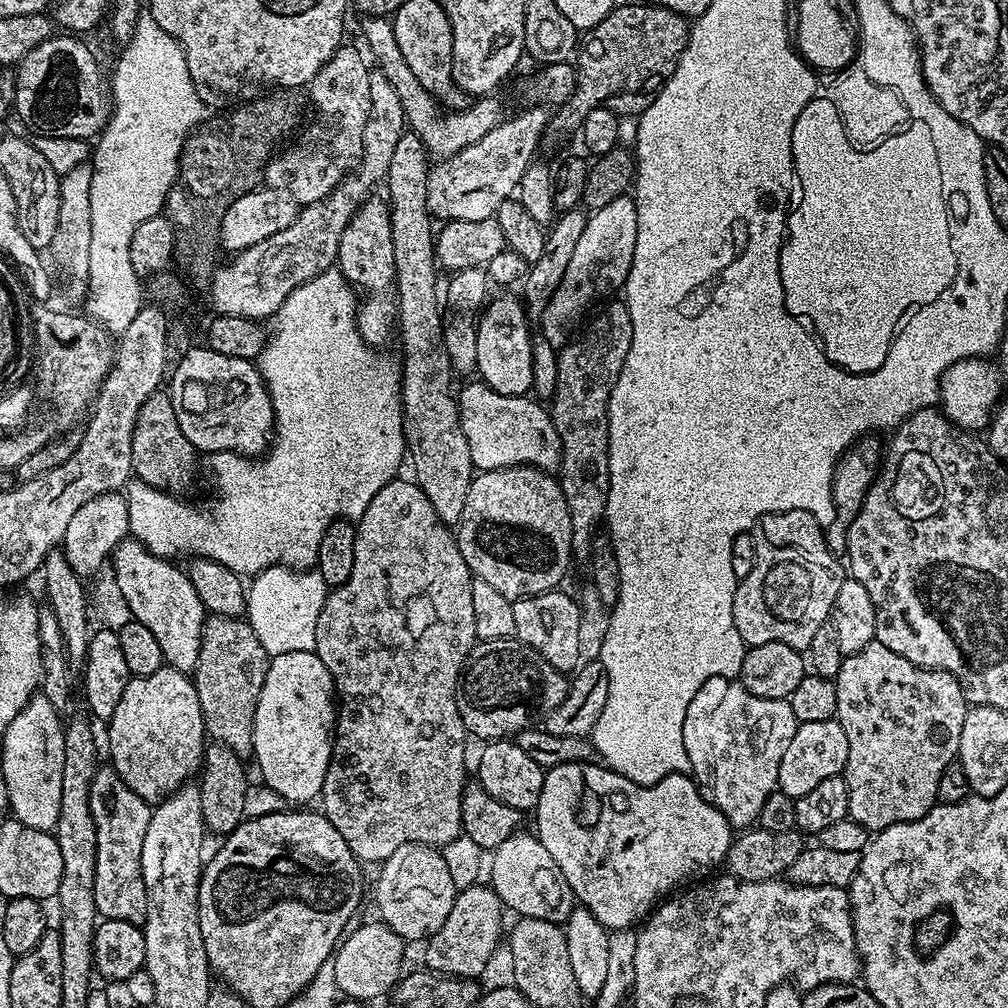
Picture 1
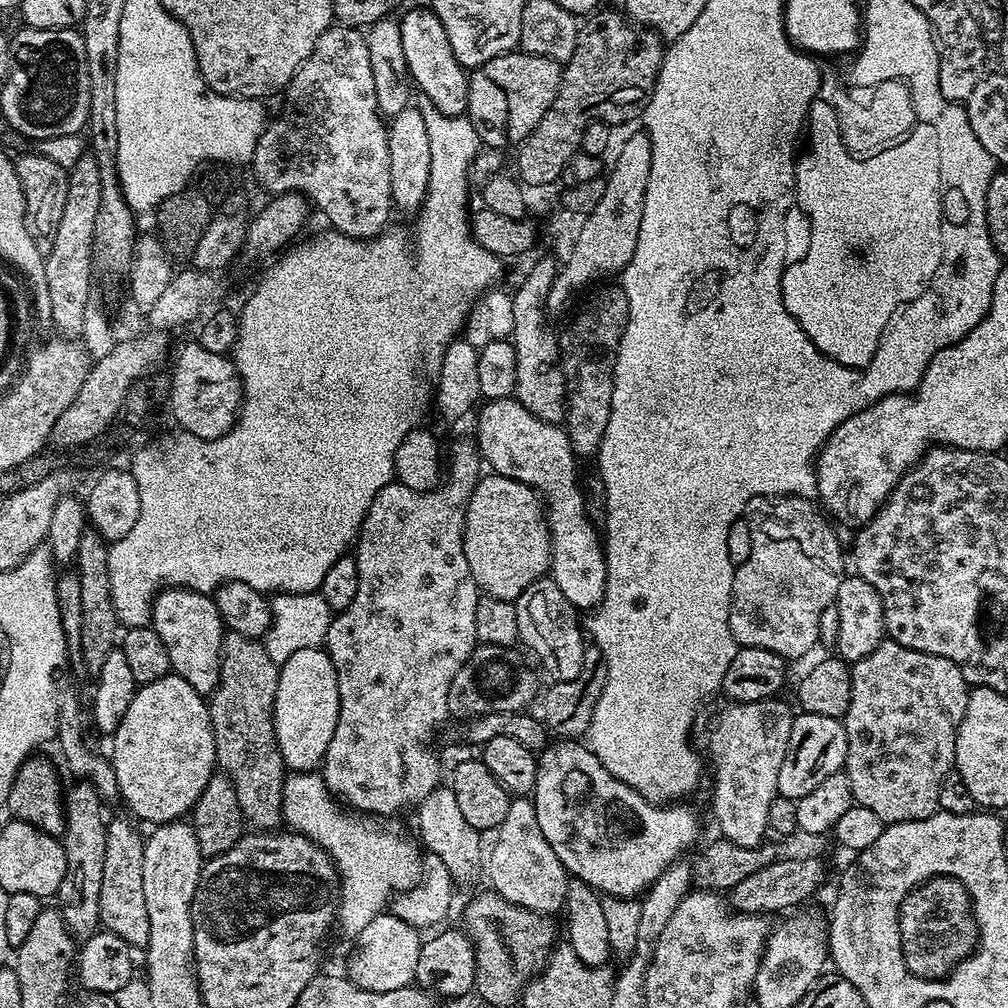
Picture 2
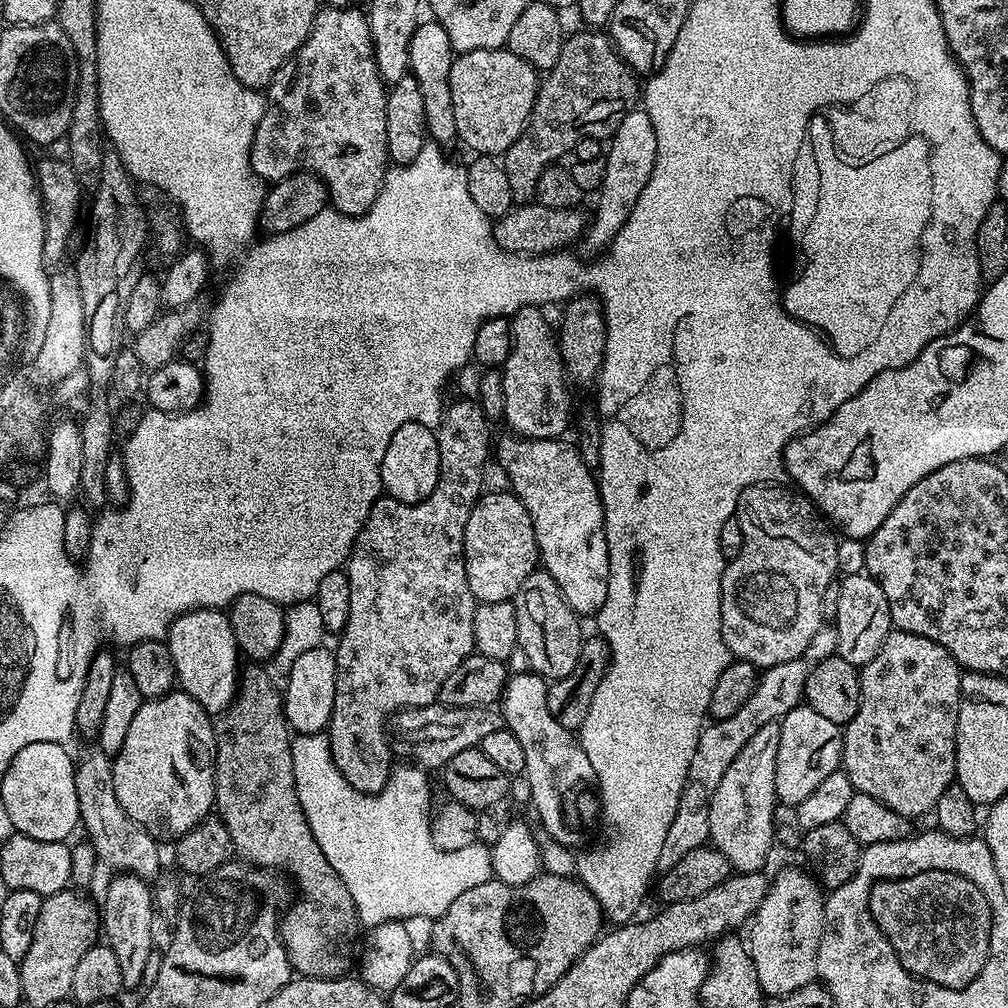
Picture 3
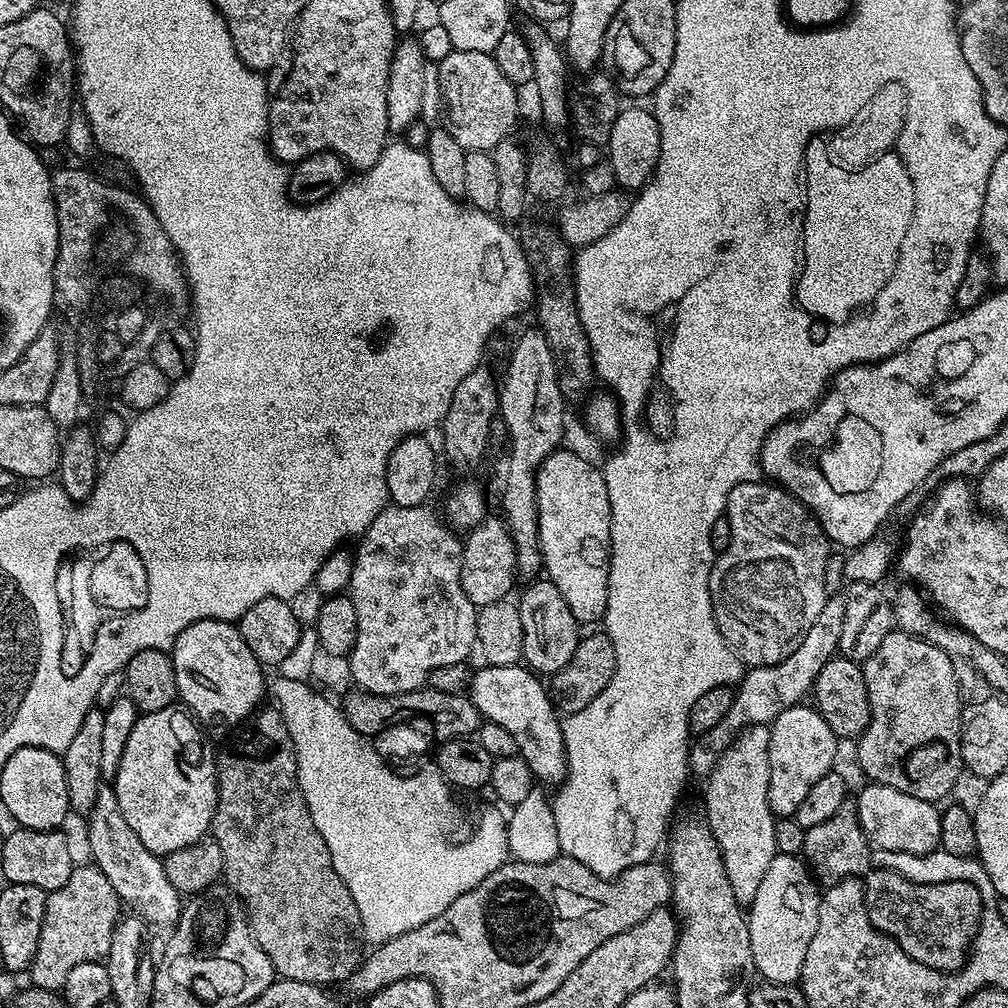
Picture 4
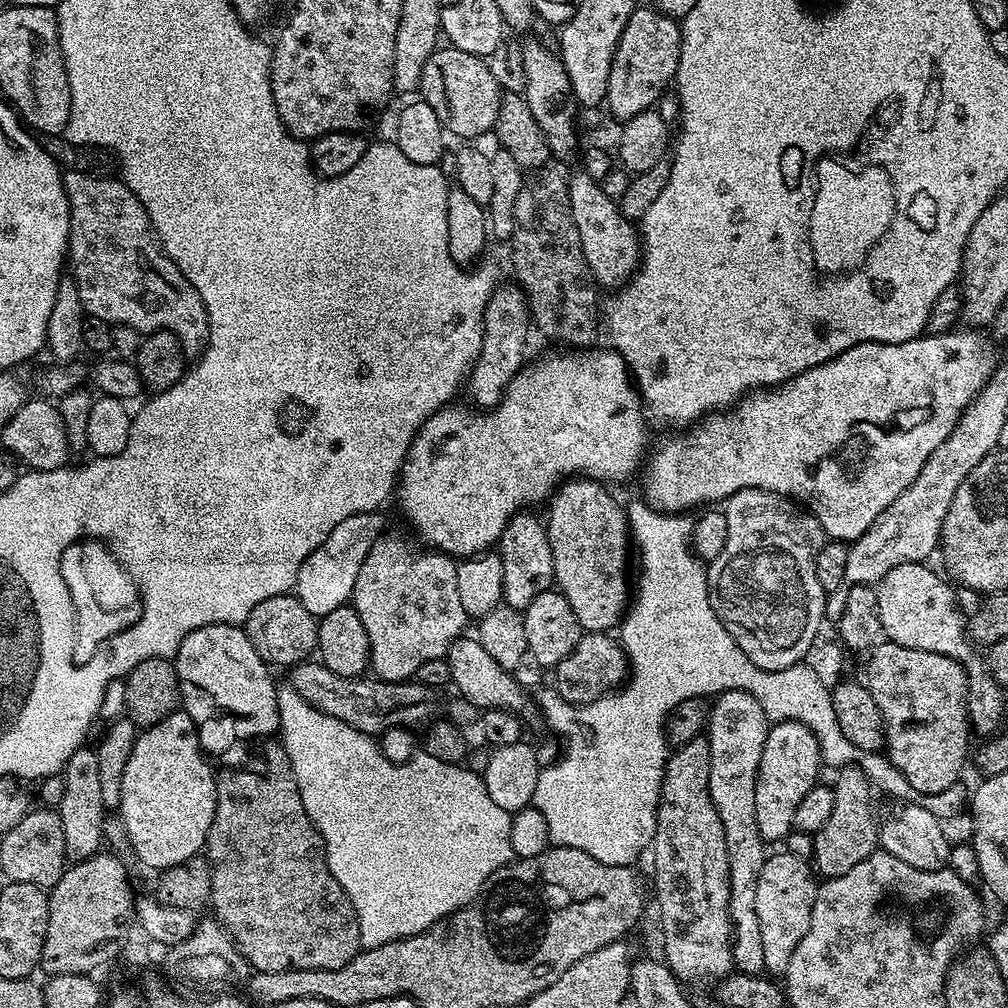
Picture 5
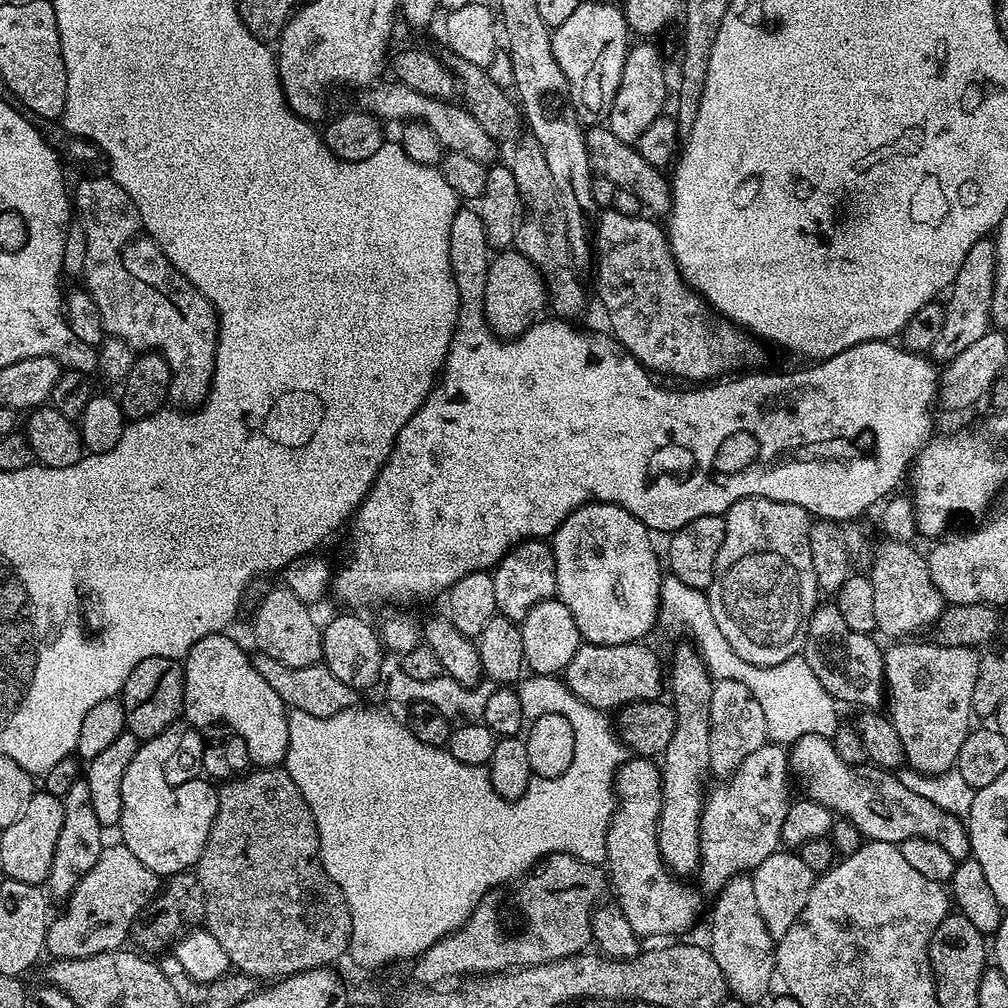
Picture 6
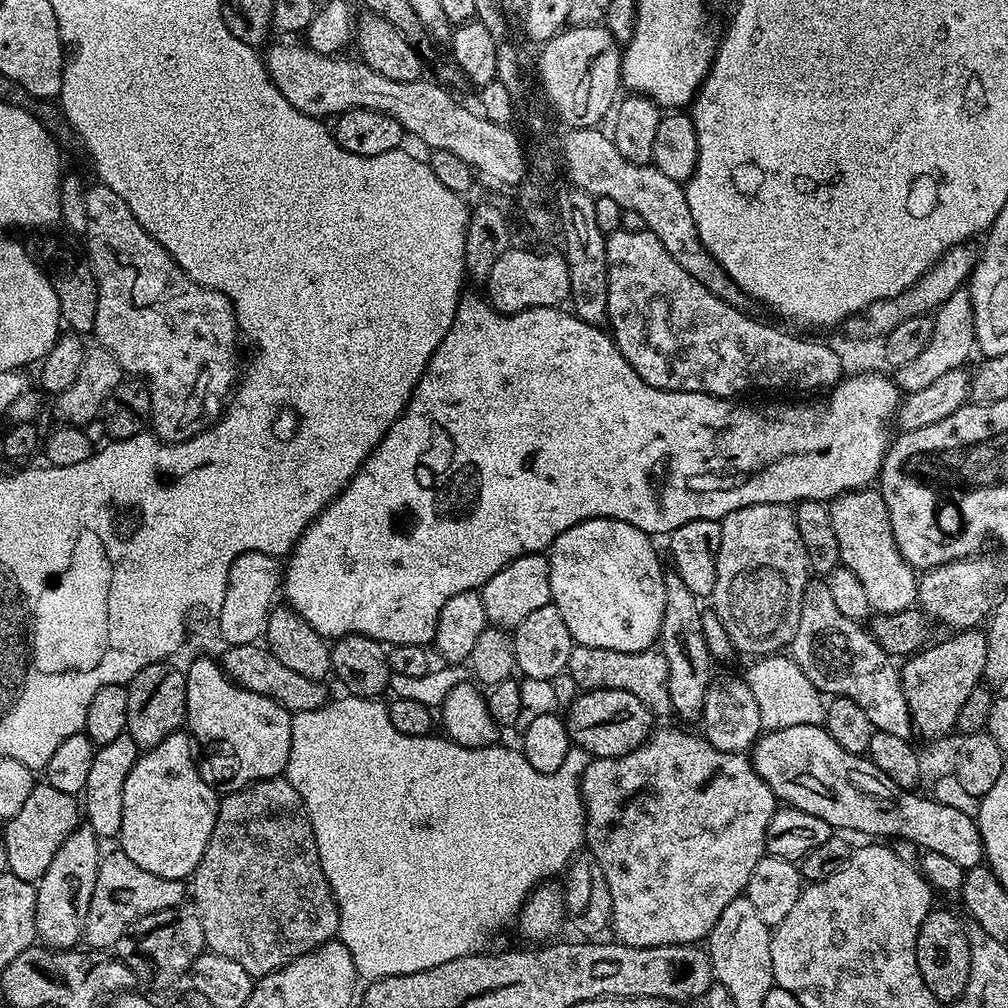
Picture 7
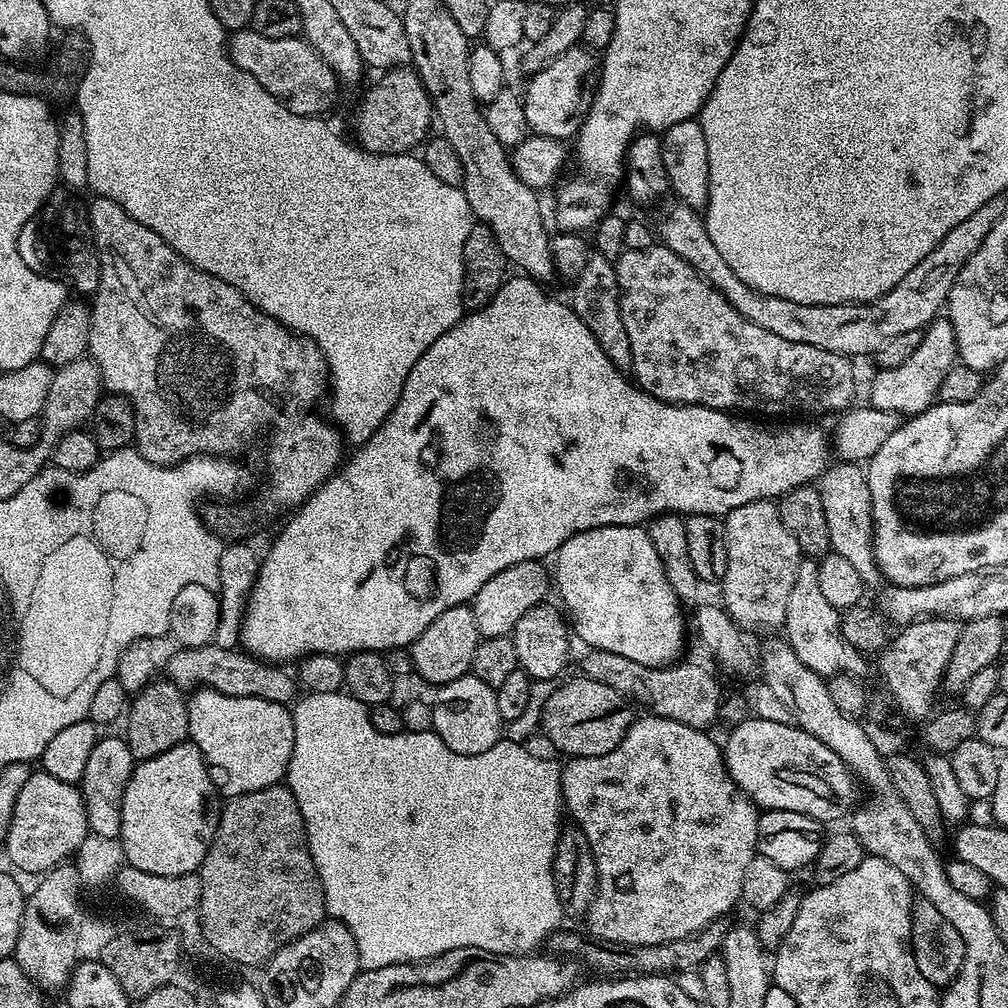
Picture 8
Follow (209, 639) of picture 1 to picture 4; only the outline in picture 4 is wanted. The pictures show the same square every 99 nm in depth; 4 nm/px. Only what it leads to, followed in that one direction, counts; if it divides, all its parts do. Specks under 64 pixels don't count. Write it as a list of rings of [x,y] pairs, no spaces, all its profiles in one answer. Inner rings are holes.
[[[275,707],[266,708],[257,711],[251,721],[253,730],[257,732],[257,752],[249,756],[232,752],[229,756],[219,757],[216,769],[218,798],[210,836],[222,850],[223,883],[244,905],[252,937],[272,959],[277,977],[333,986],[339,980],[340,983],[346,982],[360,965],[364,927],[358,906],[354,906],[354,898],[350,890],[346,890],[346,882],[342,882],[338,870],[334,870],[326,838],[318,834],[318,826],[314,826],[314,818],[310,818],[296,773],[294,742],[287,736],[284,719]],[[268,736],[281,736],[281,740],[272,740],[267,744]]]

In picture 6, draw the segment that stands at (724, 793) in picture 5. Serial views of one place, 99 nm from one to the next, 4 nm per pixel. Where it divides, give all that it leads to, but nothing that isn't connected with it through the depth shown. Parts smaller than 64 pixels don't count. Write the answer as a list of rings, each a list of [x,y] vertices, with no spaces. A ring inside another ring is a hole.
[[[718,680],[713,683],[710,698],[710,772],[713,777],[724,778],[736,771],[754,750],[758,750],[768,740],[766,714],[758,706],[758,698],[750,694],[742,682]],[[741,874],[730,878],[726,886],[715,893],[716,905],[712,908],[712,944],[710,951],[714,962],[722,969],[728,983],[728,991],[745,1005],[752,1006],[768,992],[776,976],[776,950],[774,937],[766,930],[758,901],[754,895],[751,875]]]

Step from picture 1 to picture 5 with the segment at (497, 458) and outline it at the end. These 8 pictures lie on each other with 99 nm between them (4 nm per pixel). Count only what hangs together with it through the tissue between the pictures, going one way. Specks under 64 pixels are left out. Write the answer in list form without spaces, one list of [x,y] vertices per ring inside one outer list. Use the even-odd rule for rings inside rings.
[[[569,478],[556,489],[551,497],[550,503],[547,505],[548,516],[546,515],[546,527],[548,529],[548,541],[550,542],[550,550],[554,554],[554,577],[558,590],[570,602],[570,610],[574,610],[574,614],[578,618],[581,629],[584,632],[608,632],[615,629],[619,625],[629,603],[630,603],[630,576],[628,580],[628,548],[630,552],[630,529],[628,527],[628,517],[625,509],[620,508],[620,504],[607,492],[605,485],[598,480],[589,480],[587,478]]]

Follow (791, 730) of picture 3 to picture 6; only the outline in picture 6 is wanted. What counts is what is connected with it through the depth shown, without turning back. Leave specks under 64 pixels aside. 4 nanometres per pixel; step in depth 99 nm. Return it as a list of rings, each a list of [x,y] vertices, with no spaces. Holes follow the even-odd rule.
[[[766,742],[754,754],[745,758],[730,778],[725,779],[716,789],[709,791],[704,798],[704,813],[700,819],[700,884],[709,894],[715,894],[730,882],[730,878],[751,873],[759,864],[766,862],[770,854],[781,847],[782,822],[790,803],[790,756],[781,745]]]

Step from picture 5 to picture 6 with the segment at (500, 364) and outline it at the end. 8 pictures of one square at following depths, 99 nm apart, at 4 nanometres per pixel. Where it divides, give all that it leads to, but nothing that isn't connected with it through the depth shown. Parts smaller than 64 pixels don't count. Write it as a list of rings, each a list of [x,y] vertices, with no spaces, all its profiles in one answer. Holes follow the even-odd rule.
[[[504,250],[491,257],[484,291],[484,317],[501,338],[521,336],[550,304],[544,275],[521,252]]]

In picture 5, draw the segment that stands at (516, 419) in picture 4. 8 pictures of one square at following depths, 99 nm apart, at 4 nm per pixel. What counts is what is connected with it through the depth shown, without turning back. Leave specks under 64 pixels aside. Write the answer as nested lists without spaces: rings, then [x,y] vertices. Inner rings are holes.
[[[521,510],[509,518],[498,541],[498,555],[502,561],[503,603],[507,607],[521,610],[528,608],[530,602],[538,598],[538,594],[549,591],[556,575],[545,521],[528,512],[531,511]]]

